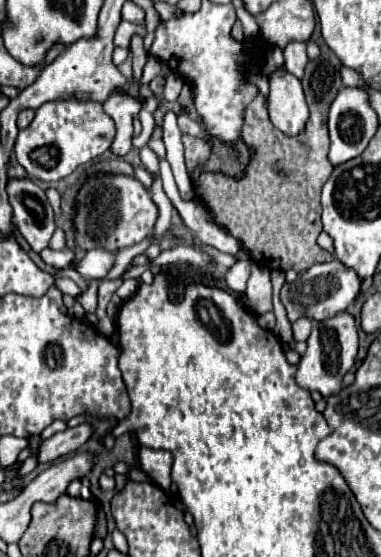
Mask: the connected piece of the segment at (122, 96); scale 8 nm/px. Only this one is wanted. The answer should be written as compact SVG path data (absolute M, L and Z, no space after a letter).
M117 87L109 99L103 103L103 109L107 115L113 117L117 135L113 139L111 149L117 155L125 155L131 149L131 137L133 137L133 117L141 111L141 99L125 91L125 87Z

